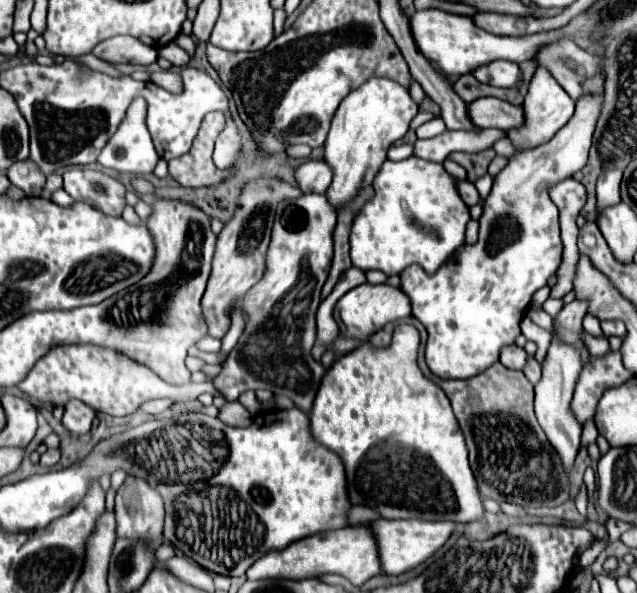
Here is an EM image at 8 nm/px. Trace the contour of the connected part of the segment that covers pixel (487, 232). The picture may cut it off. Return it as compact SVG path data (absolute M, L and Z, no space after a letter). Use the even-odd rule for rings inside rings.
M602 96L580 98L576 102L576 116L572 116L564 130L560 130L550 142L512 156L508 166L494 178L492 192L484 200L480 238L474 246L460 246L454 252L454 258L442 264L432 276L428 276L420 266L406 268L400 274L402 290L412 304L412 316L428 330L424 356L432 374L440 378L472 378L490 368L498 360L500 350L514 344L516 336L520 336L520 320L524 318L534 292L548 284L548 278L558 272L562 262L564 246L560 240L558 208L550 200L548 188L584 168L602 100Z

